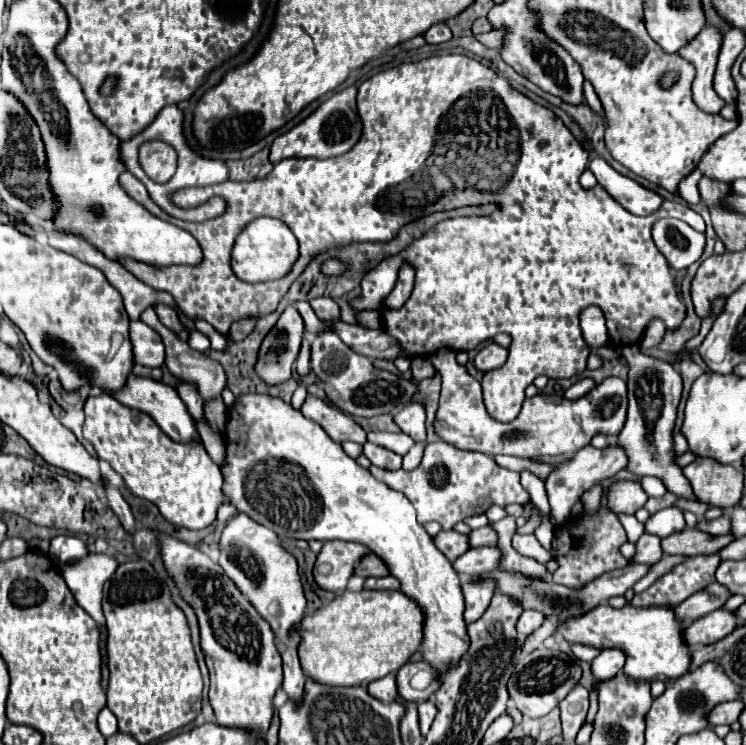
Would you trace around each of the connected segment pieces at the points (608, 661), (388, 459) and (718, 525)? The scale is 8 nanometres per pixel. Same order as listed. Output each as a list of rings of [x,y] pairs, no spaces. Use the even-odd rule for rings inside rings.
[[[614,648],[614,650],[602,650],[602,652],[592,660],[592,674],[594,674],[594,678],[596,678],[598,682],[614,678],[614,676],[622,670],[624,660],[626,660],[624,652],[616,650],[616,648]]]
[[[372,442],[364,444],[364,456],[378,468],[388,468],[388,470],[398,470],[402,468],[402,456],[382,448],[382,446],[376,446]]]
[[[722,514],[718,520],[706,520],[706,518],[700,518],[696,528],[700,532],[706,532],[706,534],[712,534],[712,536],[724,536],[730,532],[730,514]]]

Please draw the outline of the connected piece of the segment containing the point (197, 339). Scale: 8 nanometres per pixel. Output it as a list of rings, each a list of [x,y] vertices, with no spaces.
[[[188,330],[188,346],[198,352],[206,352],[210,348],[210,340],[198,330]]]

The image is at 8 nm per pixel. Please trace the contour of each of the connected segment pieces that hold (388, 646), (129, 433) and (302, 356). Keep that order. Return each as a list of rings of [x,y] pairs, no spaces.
[[[362,590],[362,592],[342,592],[342,594],[338,594],[332,602],[328,602],[328,604],[324,604],[324,606],[320,606],[318,610],[314,610],[312,614],[306,614],[302,620],[300,620],[300,626],[298,628],[294,628],[298,634],[300,634],[300,646],[298,646],[298,658],[300,658],[300,666],[302,666],[302,670],[304,670],[304,674],[306,674],[306,678],[310,678],[310,680],[314,680],[314,682],[320,682],[320,684],[326,684],[326,686],[362,686],[362,688],[366,688],[370,682],[374,682],[374,680],[378,680],[378,678],[382,678],[382,676],[386,676],[386,674],[396,674],[398,670],[400,670],[400,666],[404,666],[406,662],[408,662],[408,658],[418,650],[418,646],[420,646],[420,636],[422,636],[422,612],[420,612],[420,608],[416,608],[416,604],[412,604],[412,600],[406,600],[406,596],[400,592],[400,590],[396,590],[396,592],[392,592],[392,590],[384,590],[384,592],[380,592],[380,590]]]
[[[106,392],[88,396],[88,400],[84,404],[84,414],[86,414],[84,438],[94,446],[98,458],[106,460],[124,478],[128,490],[134,496],[156,504],[158,510],[162,512],[162,516],[168,522],[172,522],[174,526],[182,526],[188,530],[204,530],[208,526],[212,526],[212,522],[216,520],[216,510],[224,504],[222,472],[210,460],[210,456],[206,454],[206,450],[200,444],[172,442],[148,414],[120,404]]]
[[[304,340],[301,344],[300,354],[298,354],[298,362],[296,362],[296,370],[298,370],[300,378],[310,374],[310,349],[308,340]]]

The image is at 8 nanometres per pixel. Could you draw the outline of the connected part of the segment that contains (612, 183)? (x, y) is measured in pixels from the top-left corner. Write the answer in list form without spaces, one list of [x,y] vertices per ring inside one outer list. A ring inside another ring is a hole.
[[[594,158],[588,168],[594,172],[598,184],[604,186],[604,190],[608,190],[608,194],[612,194],[616,200],[620,200],[620,204],[624,204],[624,208],[628,208],[636,216],[650,216],[664,202],[664,198],[658,192],[648,190],[642,184],[638,184],[636,180],[622,176],[602,158]]]

